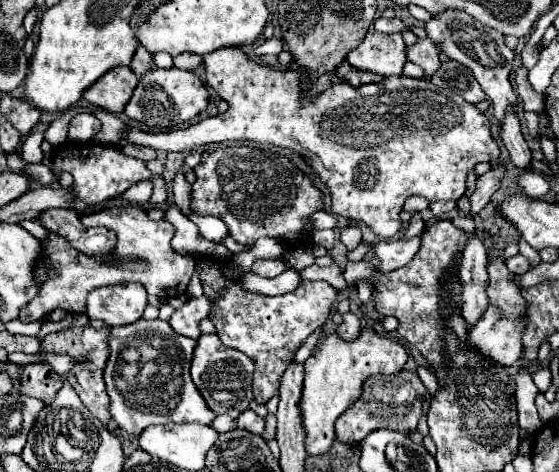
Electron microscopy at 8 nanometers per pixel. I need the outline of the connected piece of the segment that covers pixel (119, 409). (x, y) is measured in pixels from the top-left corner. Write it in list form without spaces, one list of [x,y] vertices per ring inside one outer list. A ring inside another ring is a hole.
[[[160,318],[136,320],[128,326],[110,328],[110,356],[104,368],[106,392],[110,396],[110,414],[128,434],[138,436],[146,426],[166,422],[200,422],[210,424],[216,416],[206,406],[190,378],[190,360],[196,340],[180,336]],[[128,366],[136,366],[136,376],[128,374]]]

